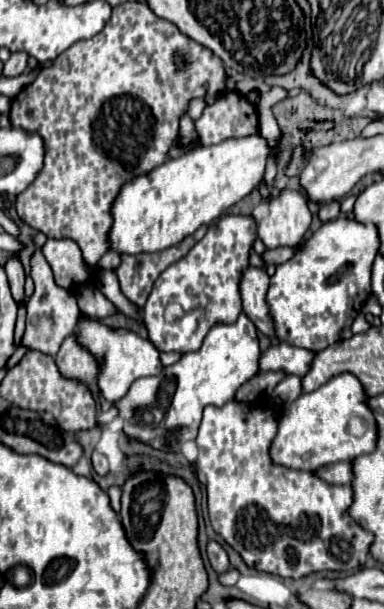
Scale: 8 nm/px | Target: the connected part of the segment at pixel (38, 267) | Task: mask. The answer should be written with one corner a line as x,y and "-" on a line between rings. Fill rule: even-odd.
36,247
32,257
30,257
30,277
34,279
34,295
28,299
28,319
26,319
26,331
22,335
22,341
20,345
26,347
28,351
40,351
40,353
46,353
46,355
56,355
64,337
72,335
74,329
76,329
76,323
78,323
78,317
80,317
80,309
76,305
76,297
74,293
66,291
66,289
60,289
56,283
54,283
54,277
52,277
52,269
48,265
48,261
44,259
42,255
42,249

